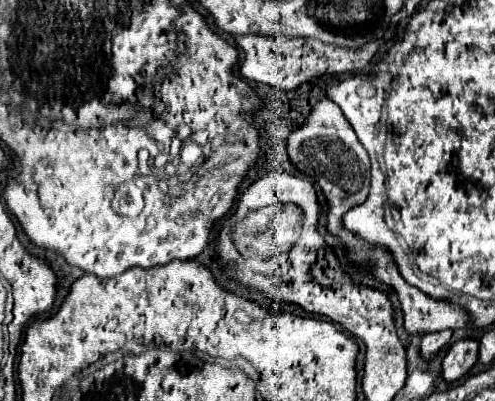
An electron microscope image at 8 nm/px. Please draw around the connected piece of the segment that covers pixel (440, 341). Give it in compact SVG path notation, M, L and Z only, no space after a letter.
M437 331L431 335L423 335L421 339L421 357L425 361L431 361L451 339L451 331Z

